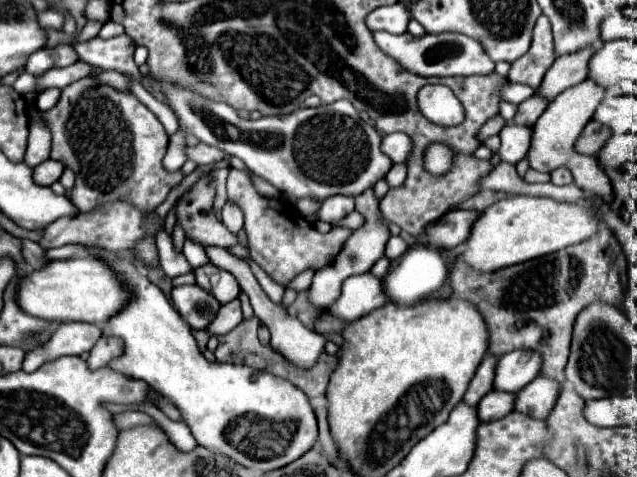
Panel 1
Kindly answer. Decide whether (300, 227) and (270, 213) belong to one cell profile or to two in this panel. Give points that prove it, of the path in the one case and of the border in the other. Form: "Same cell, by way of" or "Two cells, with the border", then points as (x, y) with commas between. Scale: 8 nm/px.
Same cell, by way of (285, 224)

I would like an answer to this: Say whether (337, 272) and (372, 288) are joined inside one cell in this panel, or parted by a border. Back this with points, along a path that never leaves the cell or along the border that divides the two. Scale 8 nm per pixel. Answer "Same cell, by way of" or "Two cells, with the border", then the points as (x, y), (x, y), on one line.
Two cells, with the border (326, 310), (332, 304), (336, 303), (336, 300), (338, 300), (338, 298), (340, 297), (343, 283), (348, 278), (350, 278), (350, 276), (371, 273)

